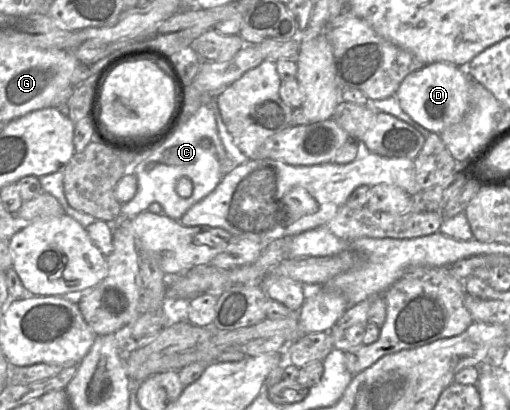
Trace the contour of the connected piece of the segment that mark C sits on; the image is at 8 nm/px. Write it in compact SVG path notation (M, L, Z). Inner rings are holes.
M204 104L166 141L147 151L147 158L132 168L138 189L130 201L121 205L121 218L132 218L145 212L155 202L162 207L165 216L179 221L192 206L219 185L223 177L223 165L216 155L219 149L222 149L222 142L215 113L210 104ZM181 178L190 179L193 185L193 192L187 198L180 197L176 191L176 184Z

